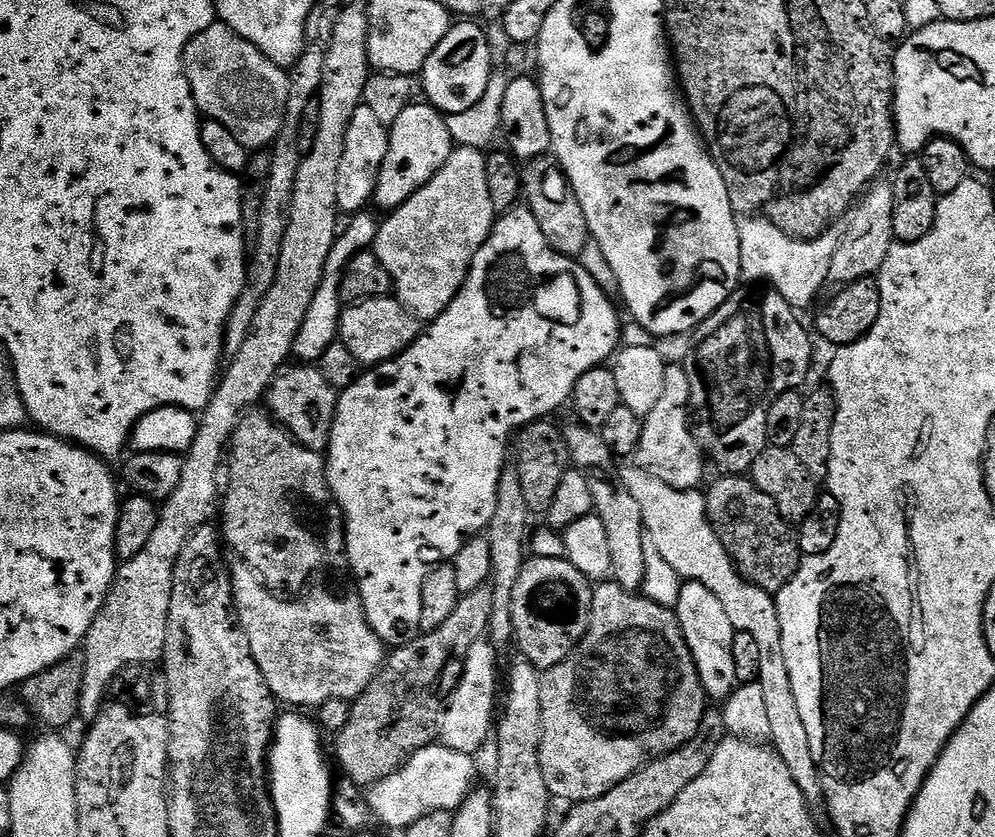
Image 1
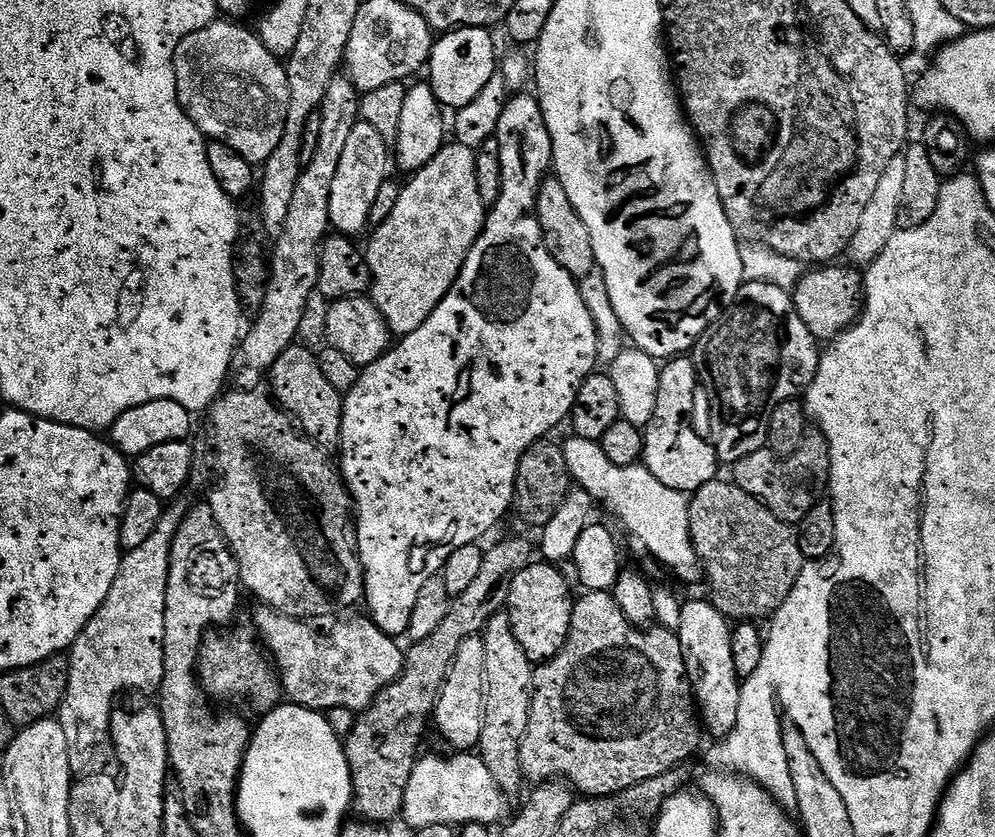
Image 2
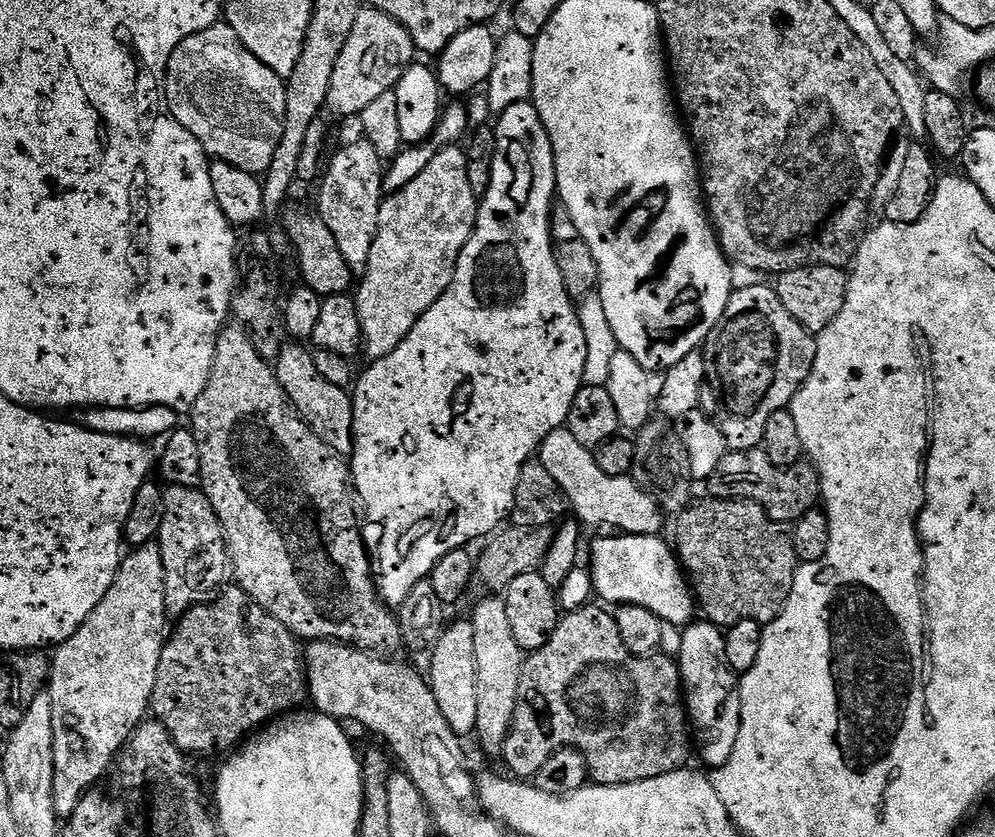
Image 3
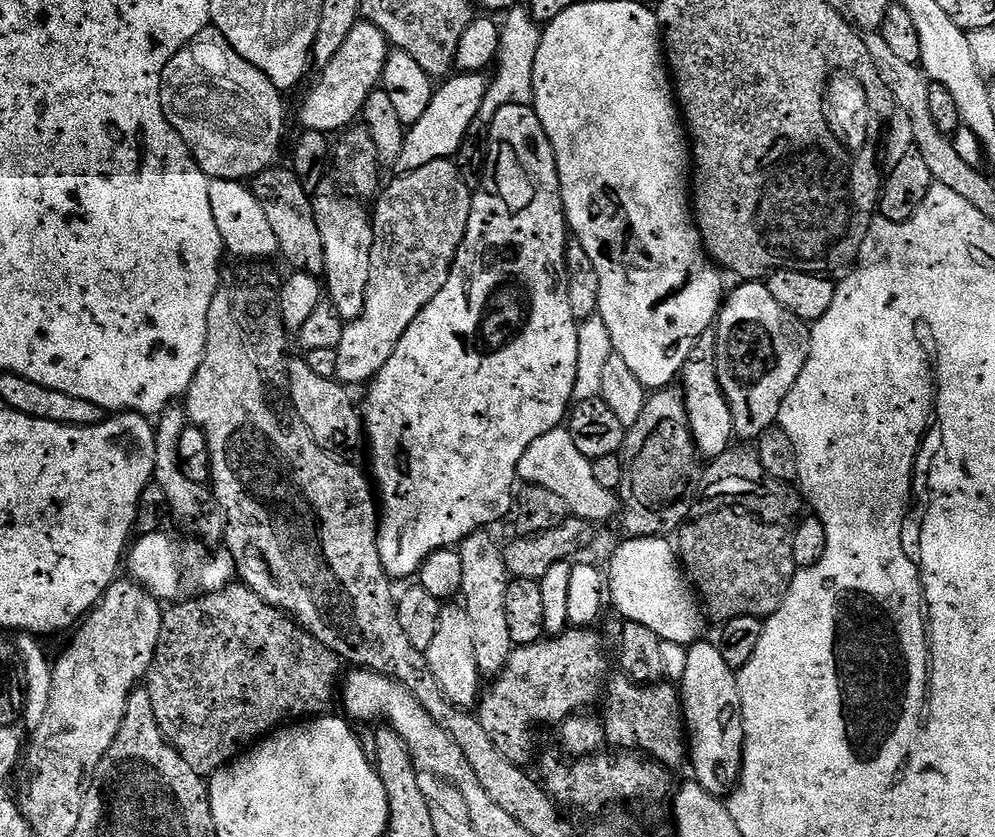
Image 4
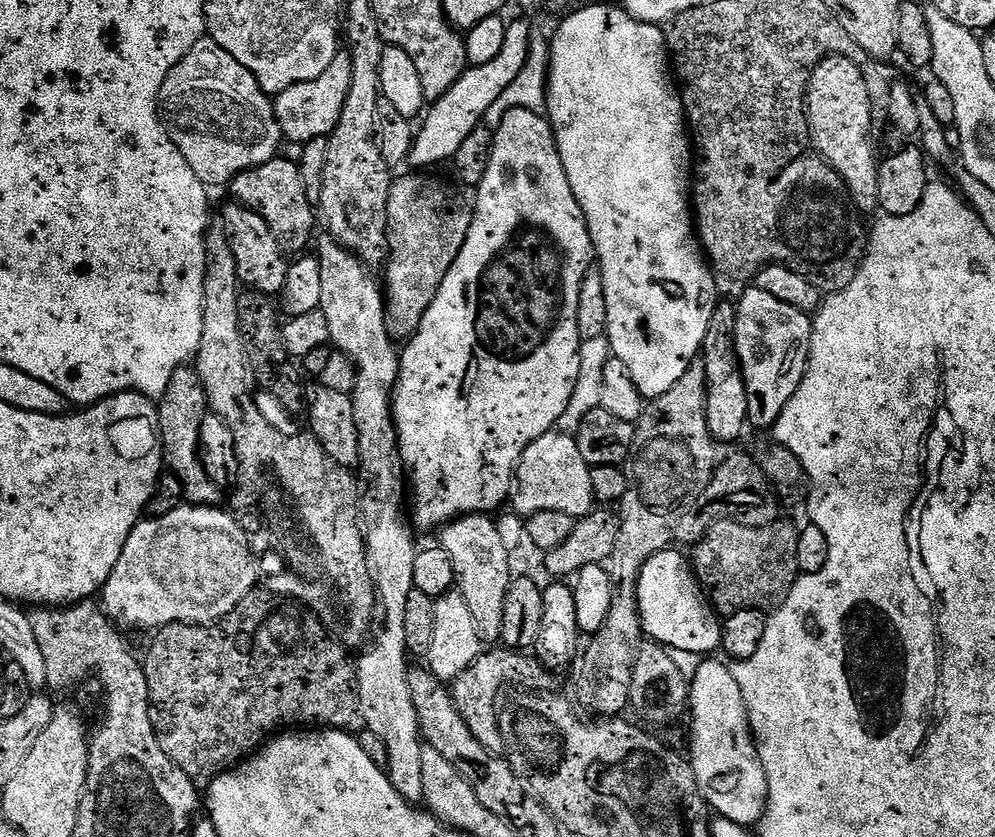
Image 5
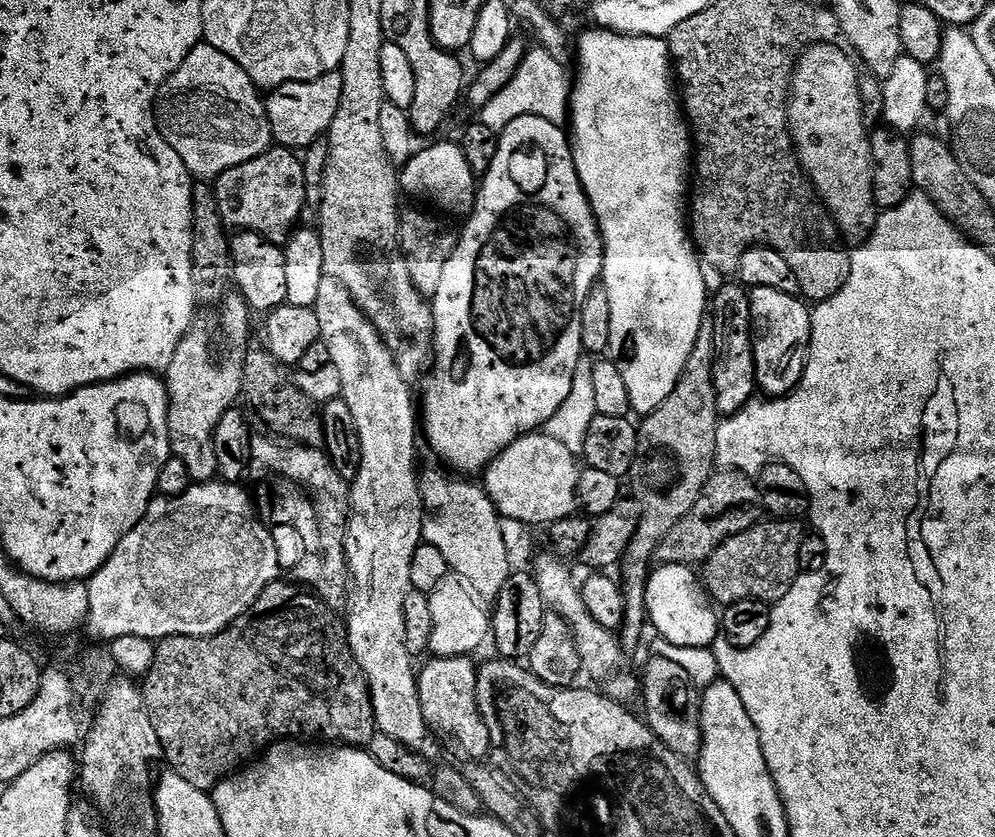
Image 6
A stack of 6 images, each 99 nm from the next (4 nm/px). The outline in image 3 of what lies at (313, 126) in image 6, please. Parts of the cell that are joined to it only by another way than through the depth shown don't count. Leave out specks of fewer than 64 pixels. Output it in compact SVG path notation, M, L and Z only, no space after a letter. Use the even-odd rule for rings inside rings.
M361 7L358 18L354 18L354 30L350 30L350 38L346 38L346 46L342 46L342 54L338 54L338 62L334 66L334 78L330 78L327 107L333 108L340 116L359 117L360 112L366 110L366 106L370 106L370 102L395 89L405 68L409 67L417 56L414 42L401 24L387 16L382 10Z

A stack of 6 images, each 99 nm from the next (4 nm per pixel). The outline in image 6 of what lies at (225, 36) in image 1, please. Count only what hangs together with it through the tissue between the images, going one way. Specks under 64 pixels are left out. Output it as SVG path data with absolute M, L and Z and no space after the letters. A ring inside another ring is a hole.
M206 42L190 50L186 62L160 87L154 111L166 143L182 158L186 170L204 182L215 181L226 170L258 158L274 144L261 89L234 58Z

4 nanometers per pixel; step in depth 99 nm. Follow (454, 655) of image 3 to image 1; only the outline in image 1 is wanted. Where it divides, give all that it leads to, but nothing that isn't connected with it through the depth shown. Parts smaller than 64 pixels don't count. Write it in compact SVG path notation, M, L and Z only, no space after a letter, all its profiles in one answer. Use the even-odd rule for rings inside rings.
M481 638L470 646L470 650L464 659L464 673L461 674L460 680L456 683L456 688L448 697L448 702L444 706L444 713L440 719L439 743L445 744L450 750L458 750L462 754L472 756L483 746L489 743L490 737L494 732L494 717L498 712L498 684L496 688L496 652L497 645L493 644L487 638Z

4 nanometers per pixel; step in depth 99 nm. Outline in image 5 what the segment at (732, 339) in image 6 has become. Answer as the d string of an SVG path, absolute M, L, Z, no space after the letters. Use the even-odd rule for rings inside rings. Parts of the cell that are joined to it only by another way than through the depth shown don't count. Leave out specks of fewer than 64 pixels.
M717 303L714 314L710 318L710 326L706 330L702 363L704 379L708 393L706 394L706 426L712 437L721 445L732 444L744 428L749 427L748 407L746 406L746 386L740 377L740 364L736 360L736 350L732 342L736 325L736 304Z

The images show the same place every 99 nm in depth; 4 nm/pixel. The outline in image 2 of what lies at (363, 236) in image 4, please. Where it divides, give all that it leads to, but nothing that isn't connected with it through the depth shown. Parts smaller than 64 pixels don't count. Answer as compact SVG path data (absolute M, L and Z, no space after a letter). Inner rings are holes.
M358 123L354 126L350 139L346 141L346 151L338 161L338 171L334 174L334 183L330 185L330 225L339 235L356 238L363 228L369 227L370 210L374 210L374 202L378 199L378 190L382 190L384 181L389 179L388 160L390 164L390 144L384 140L374 126Z

